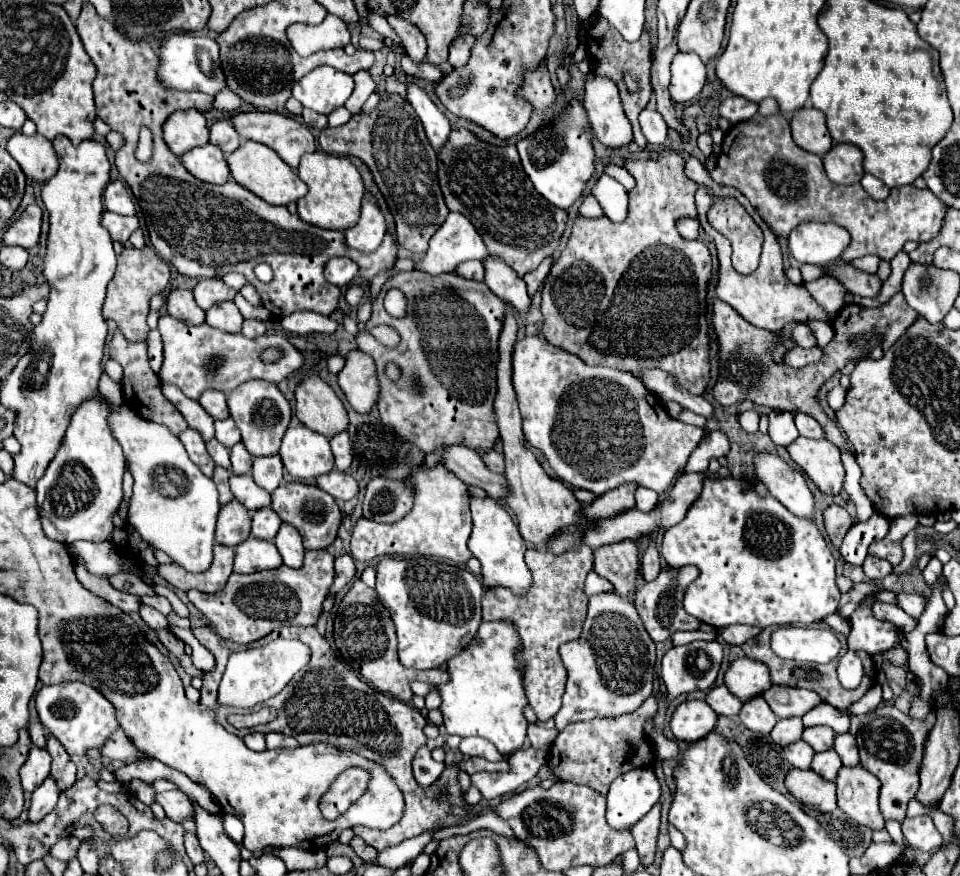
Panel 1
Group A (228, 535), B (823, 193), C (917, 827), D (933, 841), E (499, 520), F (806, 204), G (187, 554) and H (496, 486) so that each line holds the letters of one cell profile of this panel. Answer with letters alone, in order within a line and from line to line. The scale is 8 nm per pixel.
A
B F
C D
E
G
H

